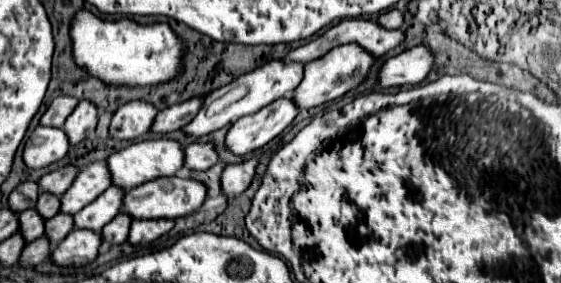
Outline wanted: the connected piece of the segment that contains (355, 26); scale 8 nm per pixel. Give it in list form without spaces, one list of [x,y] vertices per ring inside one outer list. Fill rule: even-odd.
[[[342,19],[310,43],[304,43],[298,49],[290,51],[284,59],[302,59],[302,63],[308,63],[344,43],[360,43],[366,51],[380,57],[398,47],[404,41],[404,37],[404,29],[390,31],[374,19]]]

